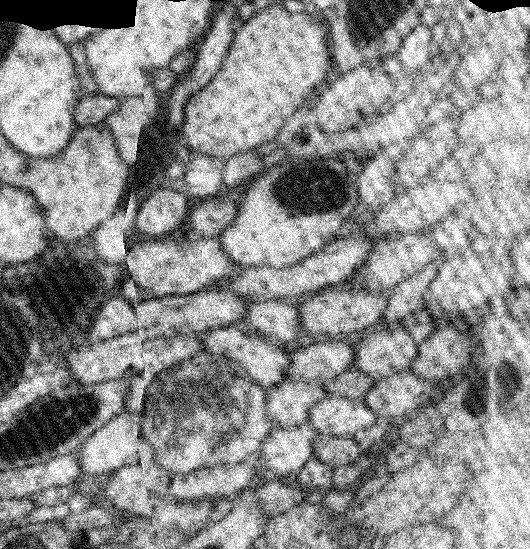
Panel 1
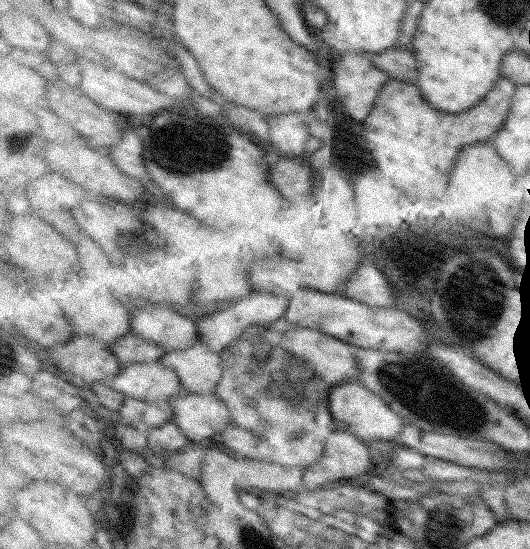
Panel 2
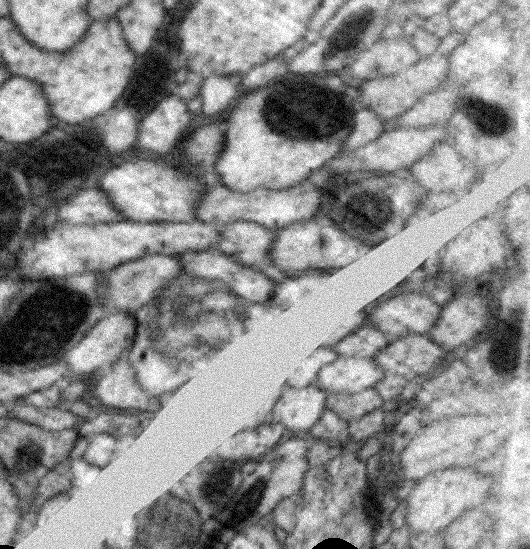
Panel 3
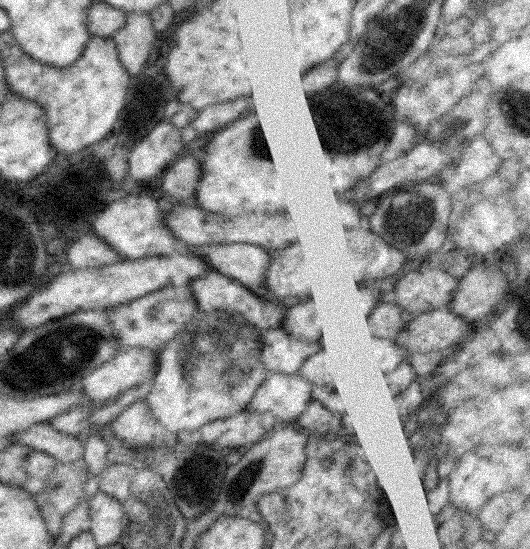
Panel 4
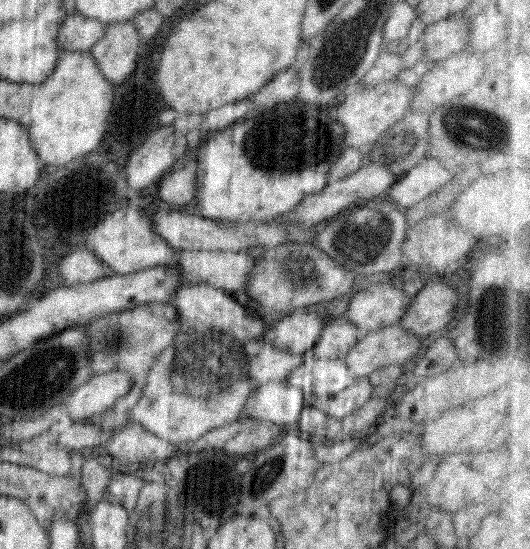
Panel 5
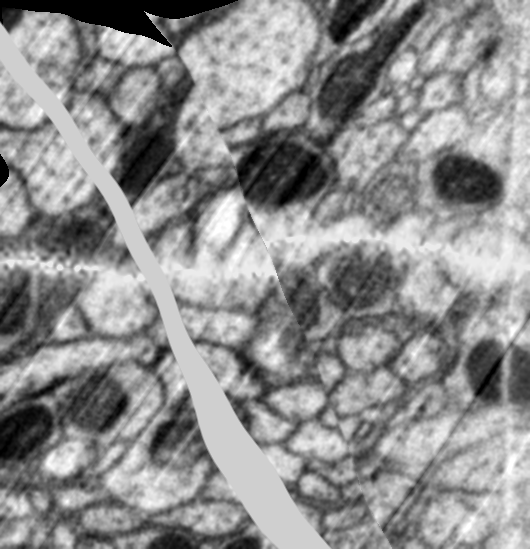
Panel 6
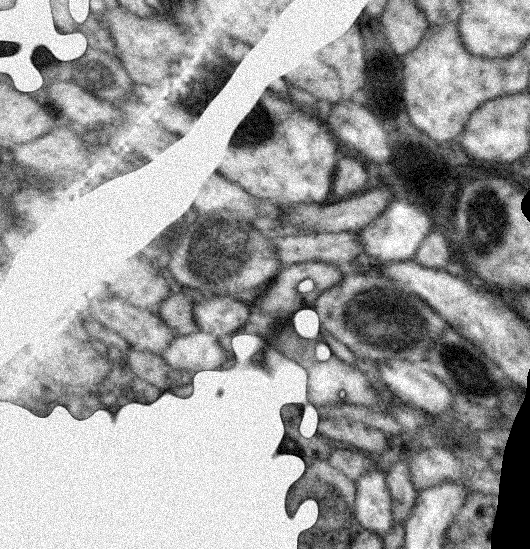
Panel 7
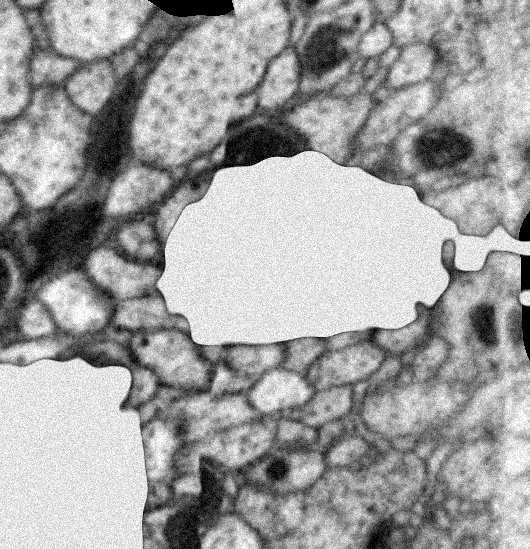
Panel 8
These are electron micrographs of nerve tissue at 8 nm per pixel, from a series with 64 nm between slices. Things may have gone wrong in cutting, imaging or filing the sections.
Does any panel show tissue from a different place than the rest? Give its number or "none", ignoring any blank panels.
none

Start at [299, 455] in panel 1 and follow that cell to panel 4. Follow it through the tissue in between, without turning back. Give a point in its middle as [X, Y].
[288, 397]

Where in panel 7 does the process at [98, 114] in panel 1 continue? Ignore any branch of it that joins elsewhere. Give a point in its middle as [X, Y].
[444, 6]

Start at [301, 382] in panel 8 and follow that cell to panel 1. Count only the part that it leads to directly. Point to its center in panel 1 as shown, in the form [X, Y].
[338, 415]

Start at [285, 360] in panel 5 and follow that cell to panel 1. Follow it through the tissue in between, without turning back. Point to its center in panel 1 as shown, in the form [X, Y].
[288, 404]

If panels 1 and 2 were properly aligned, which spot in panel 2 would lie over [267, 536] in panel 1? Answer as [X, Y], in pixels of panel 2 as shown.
[209, 502]

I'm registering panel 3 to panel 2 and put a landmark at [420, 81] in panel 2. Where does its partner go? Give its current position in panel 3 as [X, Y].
[90, 24]

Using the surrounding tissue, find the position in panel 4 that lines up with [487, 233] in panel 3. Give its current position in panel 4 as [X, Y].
[510, 209]

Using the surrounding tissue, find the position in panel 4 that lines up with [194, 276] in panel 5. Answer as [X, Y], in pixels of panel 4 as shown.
[196, 266]

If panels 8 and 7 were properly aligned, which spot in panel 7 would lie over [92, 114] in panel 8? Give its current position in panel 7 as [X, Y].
[405, 49]

